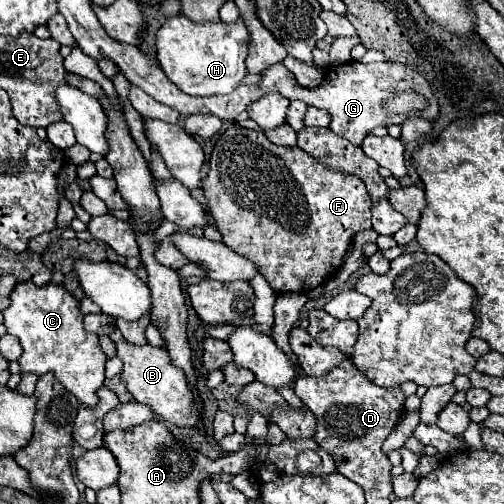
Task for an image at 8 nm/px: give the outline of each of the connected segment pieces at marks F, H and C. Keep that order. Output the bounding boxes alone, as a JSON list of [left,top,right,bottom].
[[202,125,372,295],[156,15,248,97],[2,281,106,407]]

